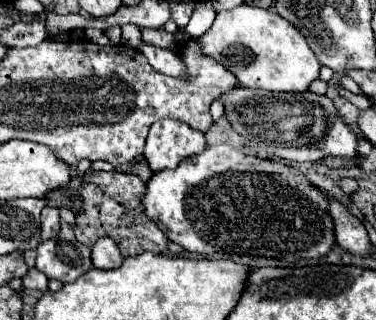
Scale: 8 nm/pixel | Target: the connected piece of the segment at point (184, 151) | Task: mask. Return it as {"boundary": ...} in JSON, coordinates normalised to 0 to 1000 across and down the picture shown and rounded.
{"boundary":[[[428,372],[402,391],[386,447],[386,497],[407,534],[465,522],[481,497],[540,472],[545,428],[471,372]]]}

